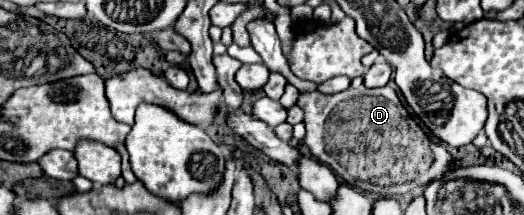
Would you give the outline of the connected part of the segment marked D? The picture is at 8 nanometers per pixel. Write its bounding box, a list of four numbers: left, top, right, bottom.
[296,87,456,197]

